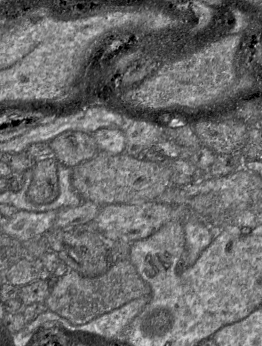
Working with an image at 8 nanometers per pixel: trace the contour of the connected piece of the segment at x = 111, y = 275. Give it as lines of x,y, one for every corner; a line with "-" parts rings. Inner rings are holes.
127,256
97,276
86,276
71,269
52,287
46,307
73,321
89,321
127,300
150,295
149,284
138,273
131,256

